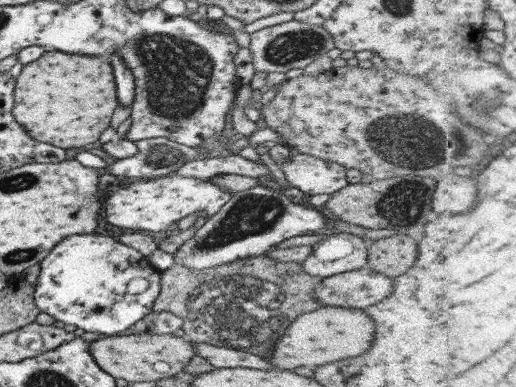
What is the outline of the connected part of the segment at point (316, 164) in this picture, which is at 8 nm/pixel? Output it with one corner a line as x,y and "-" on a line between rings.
292,153
292,157
279,166
288,183
307,196
332,194
348,186
347,169
336,162
308,154

